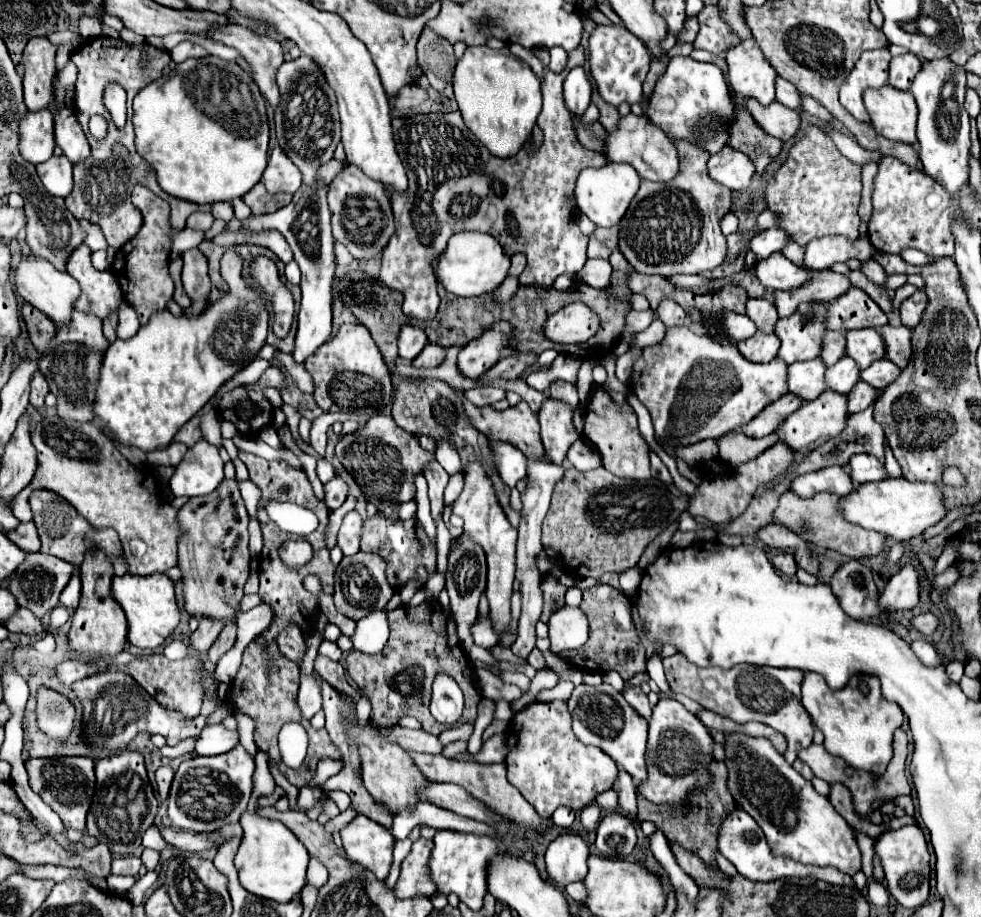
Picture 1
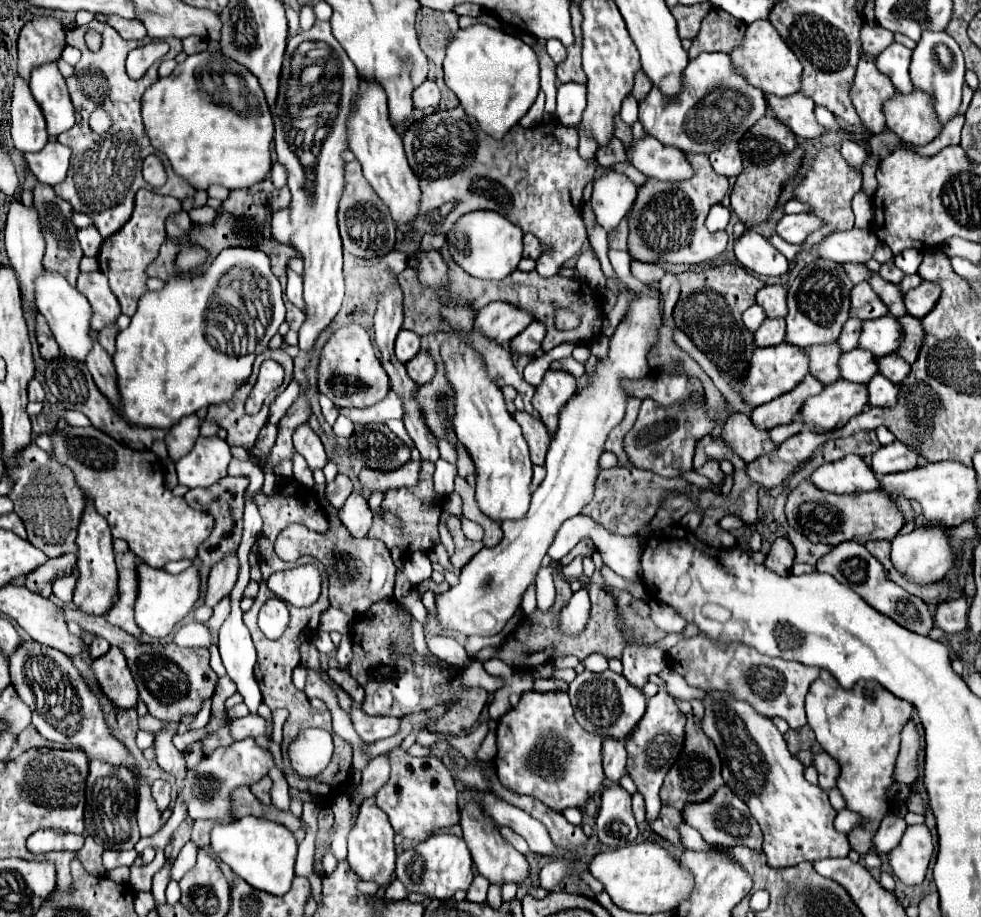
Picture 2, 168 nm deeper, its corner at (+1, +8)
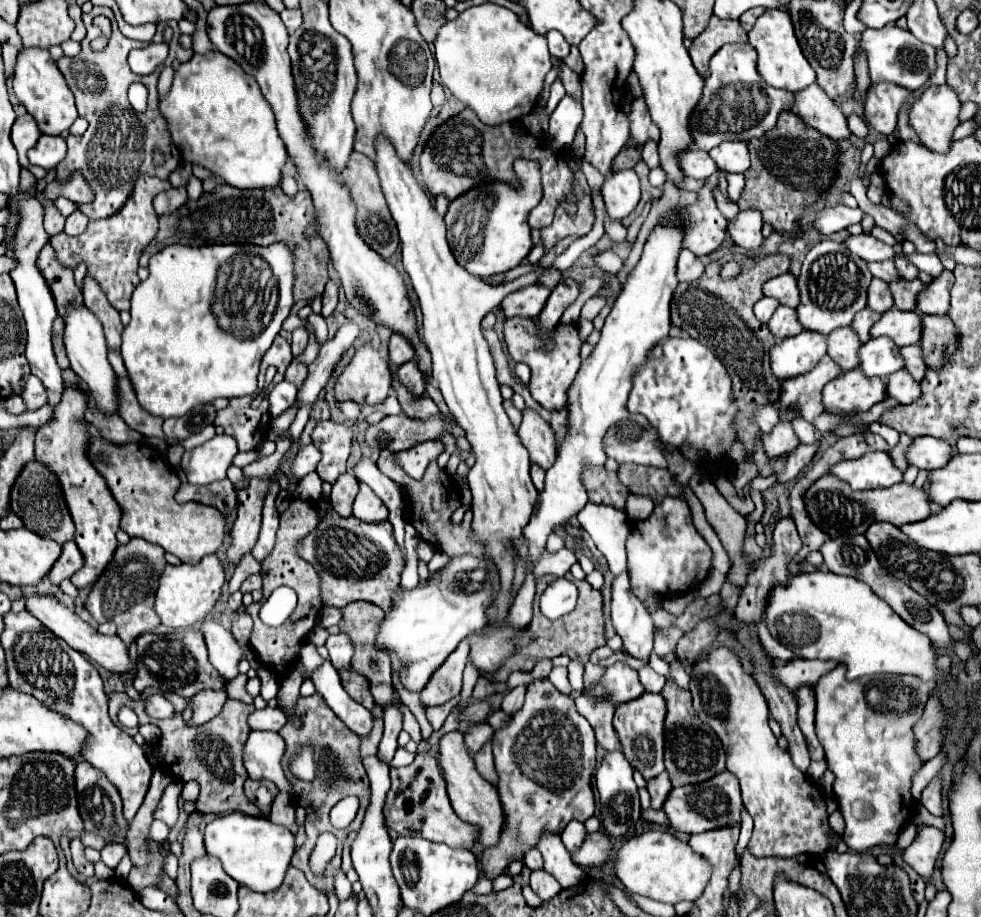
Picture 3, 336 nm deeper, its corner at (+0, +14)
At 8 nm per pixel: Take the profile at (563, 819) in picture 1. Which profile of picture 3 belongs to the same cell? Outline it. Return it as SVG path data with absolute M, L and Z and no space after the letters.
M571 821L571 823L565 827L565 831L561 833L561 839L563 839L563 845L567 847L567 851L575 851L575 849L581 845L581 841L583 841L585 835L587 835L587 831L585 831L583 823Z

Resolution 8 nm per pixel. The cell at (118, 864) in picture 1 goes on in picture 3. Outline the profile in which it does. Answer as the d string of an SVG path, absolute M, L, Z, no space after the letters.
M113 843L113 845L105 845L101 849L101 859L107 867L115 869L117 863L123 859L123 855L127 855L127 843Z

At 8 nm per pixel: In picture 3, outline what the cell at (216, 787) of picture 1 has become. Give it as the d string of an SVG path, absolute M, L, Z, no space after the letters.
M251 731L249 733L249 739L243 747L243 765L249 773L249 777L253 779L269 779L273 781L276 787L281 791L292 792L292 785L285 775L283 775L283 769L281 769L281 757L285 753L285 745L283 745L283 739L279 737L279 733L273 733L273 731Z

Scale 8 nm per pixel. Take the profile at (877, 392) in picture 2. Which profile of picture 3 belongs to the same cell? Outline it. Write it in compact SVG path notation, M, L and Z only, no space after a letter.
M905 369L891 373L887 377L887 397L899 401L901 405L907 405L919 399L919 383Z

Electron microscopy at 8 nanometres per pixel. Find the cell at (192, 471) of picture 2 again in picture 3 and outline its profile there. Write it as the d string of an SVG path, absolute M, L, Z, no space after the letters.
M215 435L203 445L185 451L181 459L181 467L189 483L209 485L225 477L235 455L237 455L235 439L229 435Z

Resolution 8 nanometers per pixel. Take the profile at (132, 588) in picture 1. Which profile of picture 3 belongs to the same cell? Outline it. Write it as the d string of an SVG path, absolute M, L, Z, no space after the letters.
M215 555L203 557L197 565L189 565L189 563L181 563L177 567L165 565L155 593L155 613L159 615L161 625L179 629L179 627L191 627L195 623L201 623L217 603L223 583L225 583L225 573Z

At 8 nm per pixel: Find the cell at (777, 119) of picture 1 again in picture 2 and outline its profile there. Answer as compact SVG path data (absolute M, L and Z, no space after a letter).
M794 93L790 97L776 97L776 95L766 95L770 109L774 111L774 115L788 125L794 135L802 137L802 139L814 139L826 133L826 127L822 127L816 121L814 115L814 107L816 103L802 95L802 93Z

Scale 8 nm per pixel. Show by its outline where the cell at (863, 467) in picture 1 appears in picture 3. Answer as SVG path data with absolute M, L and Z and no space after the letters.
M917 437L905 451L907 463L917 469L939 469L951 459L951 455L953 451L947 449L947 443L935 437Z

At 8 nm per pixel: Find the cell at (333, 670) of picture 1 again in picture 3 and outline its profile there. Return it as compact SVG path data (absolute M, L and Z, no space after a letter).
M341 669L339 671L339 677L341 677L341 683L345 687L345 691L355 699L359 701L361 705L365 705L367 709L375 709L375 701L371 697L371 691L369 691L369 685L367 685L367 679L359 673L355 673L355 669Z

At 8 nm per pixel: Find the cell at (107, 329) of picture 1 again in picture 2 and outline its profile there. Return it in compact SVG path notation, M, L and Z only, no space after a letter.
M116 325L114 327L106 327L106 329L102 329L100 333L98 333L98 341L102 343L102 347L106 349L106 353L108 355L114 355L114 341L116 341Z

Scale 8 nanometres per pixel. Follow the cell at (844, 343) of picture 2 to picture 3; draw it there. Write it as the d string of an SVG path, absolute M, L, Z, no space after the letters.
M867 307L855 315L851 327L853 327L853 331L859 335L859 341L861 341L861 343L867 343L867 341L871 339L871 337L869 337L869 329L871 329L871 325L873 325L879 317L881 317L879 313L877 313L877 315L871 313L871 309L867 309Z

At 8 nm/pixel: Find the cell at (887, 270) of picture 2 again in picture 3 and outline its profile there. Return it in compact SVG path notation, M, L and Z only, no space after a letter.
M895 257L895 267L903 279L915 279L919 269L907 257Z

